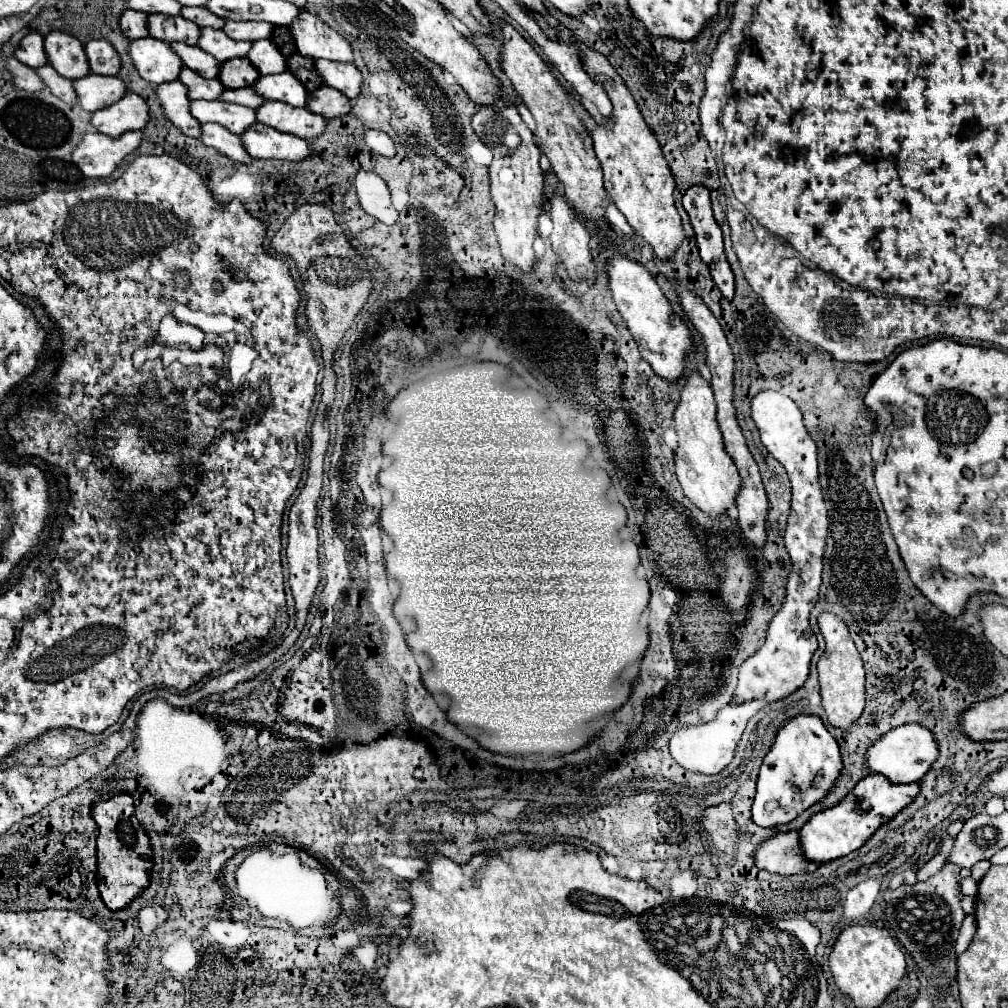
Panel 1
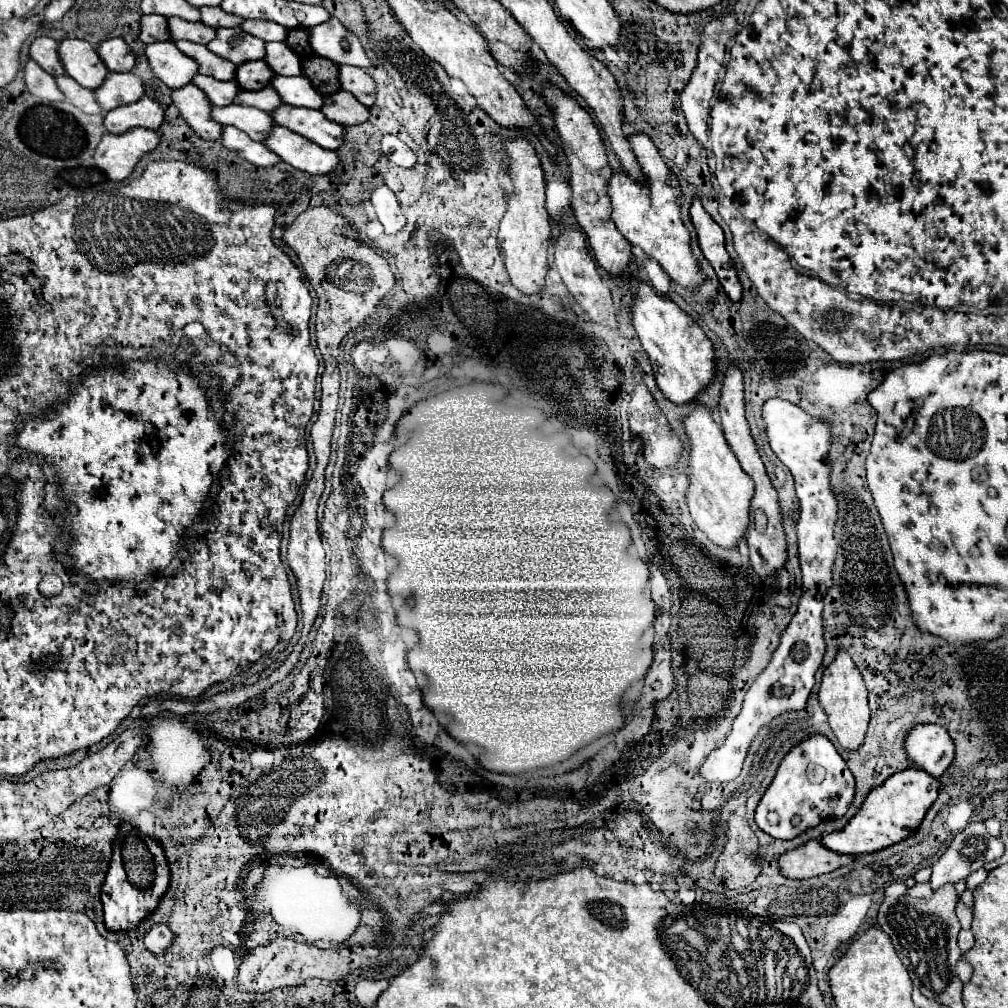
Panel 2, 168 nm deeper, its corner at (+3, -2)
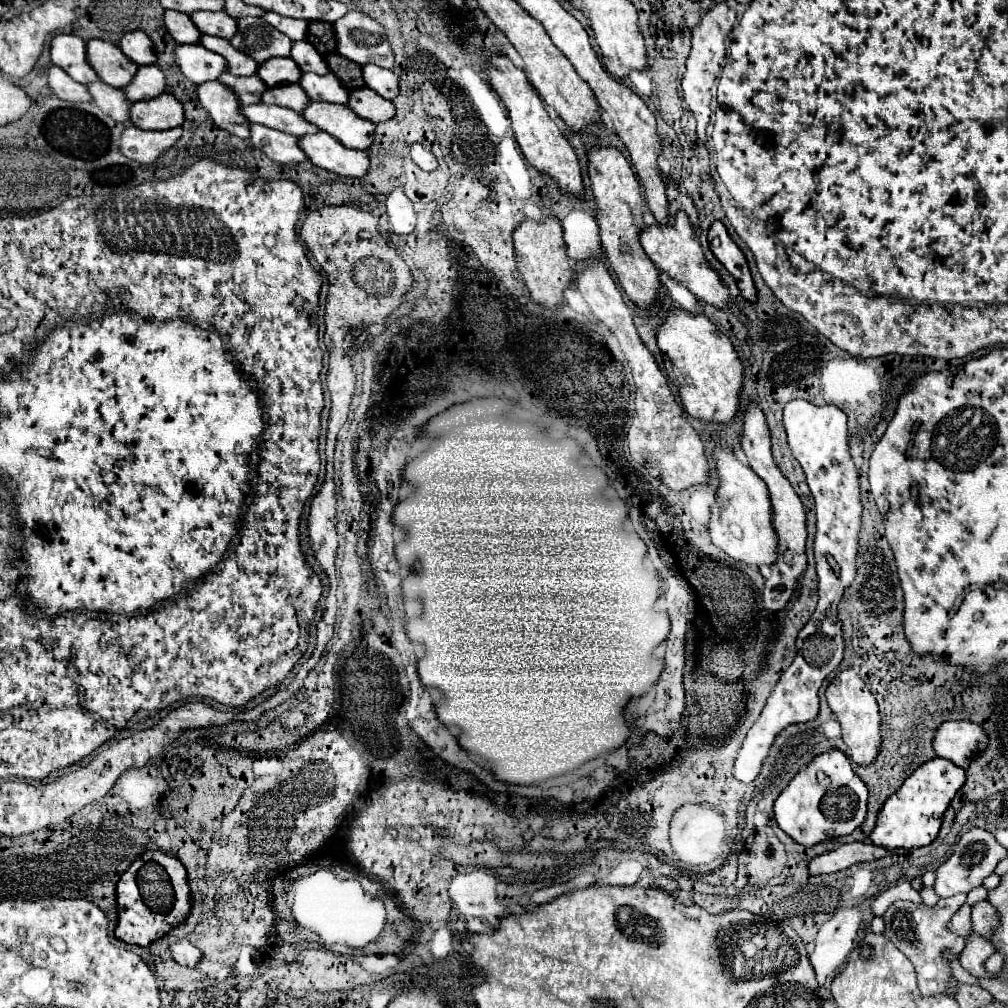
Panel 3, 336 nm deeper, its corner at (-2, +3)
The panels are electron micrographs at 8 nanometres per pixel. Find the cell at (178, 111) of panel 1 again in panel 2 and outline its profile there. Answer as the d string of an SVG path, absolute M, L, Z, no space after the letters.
M190 83L186 87L180 87L172 93L174 105L180 109L182 117L188 121L188 125L202 137L202 139L212 139L218 141L222 135L222 125L216 123L210 115L212 103L206 99L204 91Z

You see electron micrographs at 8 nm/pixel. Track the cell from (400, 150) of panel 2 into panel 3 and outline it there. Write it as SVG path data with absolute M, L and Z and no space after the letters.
M411 144L411 146L409 146L409 156L411 156L411 160L413 160L421 170L425 170L425 172L431 172L431 170L437 168L435 156L433 156L429 150L425 150L421 144Z

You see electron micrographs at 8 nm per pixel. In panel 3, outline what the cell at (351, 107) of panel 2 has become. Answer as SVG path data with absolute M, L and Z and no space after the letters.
M357 88L351 92L347 106L359 116L369 122L385 122L393 118L395 106L391 100L379 98L371 88Z

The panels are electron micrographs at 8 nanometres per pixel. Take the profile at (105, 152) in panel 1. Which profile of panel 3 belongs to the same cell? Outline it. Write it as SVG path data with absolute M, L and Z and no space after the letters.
M127 126L121 134L119 150L129 160L135 160L139 164L151 164L171 146L175 146L179 138L181 128L169 128L159 132L159 130L139 130L135 126Z

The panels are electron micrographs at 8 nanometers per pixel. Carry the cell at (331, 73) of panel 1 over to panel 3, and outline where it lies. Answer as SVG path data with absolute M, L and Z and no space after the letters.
M365 64L361 70L363 70L363 80L365 80L367 88L375 90L379 96L383 96L387 100L393 100L397 96L399 78L391 70L379 68L375 64Z

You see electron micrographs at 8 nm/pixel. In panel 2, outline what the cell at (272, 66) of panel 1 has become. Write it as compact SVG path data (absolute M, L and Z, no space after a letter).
M282 41L266 45L266 63L276 75L302 75L302 63L298 63L298 59Z

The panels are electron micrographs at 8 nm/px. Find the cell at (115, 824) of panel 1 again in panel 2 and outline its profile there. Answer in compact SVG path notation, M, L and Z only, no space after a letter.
M122 825L120 835L114 843L114 855L106 873L106 881L102 885L106 929L124 933L136 929L158 907L158 899L166 895L168 885L170 871L162 845L152 837L142 837L130 825Z

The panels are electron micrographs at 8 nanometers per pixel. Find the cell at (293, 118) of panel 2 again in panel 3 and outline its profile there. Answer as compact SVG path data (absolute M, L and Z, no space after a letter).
M309 102L303 110L303 118L337 138L347 148L367 150L371 146L371 134L375 126L369 120L357 118L357 114L343 104Z

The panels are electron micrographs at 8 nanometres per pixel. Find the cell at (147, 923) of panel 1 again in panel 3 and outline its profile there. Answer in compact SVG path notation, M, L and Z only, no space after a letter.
M177 940L169 946L169 952L171 952L171 958L183 966L195 966L201 958L199 950L189 942L189 940Z

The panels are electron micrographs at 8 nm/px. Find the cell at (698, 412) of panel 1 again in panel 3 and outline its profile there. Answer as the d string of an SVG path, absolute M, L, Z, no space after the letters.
M717 442L717 446L713 448L713 460L719 478L715 504L711 508L711 518L709 518L709 534L713 544L735 560L753 566L761 566L761 564L769 566L777 558L775 556L777 536L771 526L771 504L765 482L749 466L739 462L735 452L721 442Z

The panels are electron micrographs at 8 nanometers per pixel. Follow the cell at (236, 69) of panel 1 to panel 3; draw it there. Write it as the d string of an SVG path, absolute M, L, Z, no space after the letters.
M271 58L265 60L263 64L259 64L257 68L257 76L261 78L261 82L265 82L269 88L271 86L279 86L279 84L287 84L287 82L299 82L299 74L303 74L295 62L291 58Z

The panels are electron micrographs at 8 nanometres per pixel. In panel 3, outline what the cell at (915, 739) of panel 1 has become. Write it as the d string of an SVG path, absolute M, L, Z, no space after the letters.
M965 720L943 722L933 738L933 750L939 758L951 760L955 766L967 768L971 758L983 750L987 736L979 726Z

